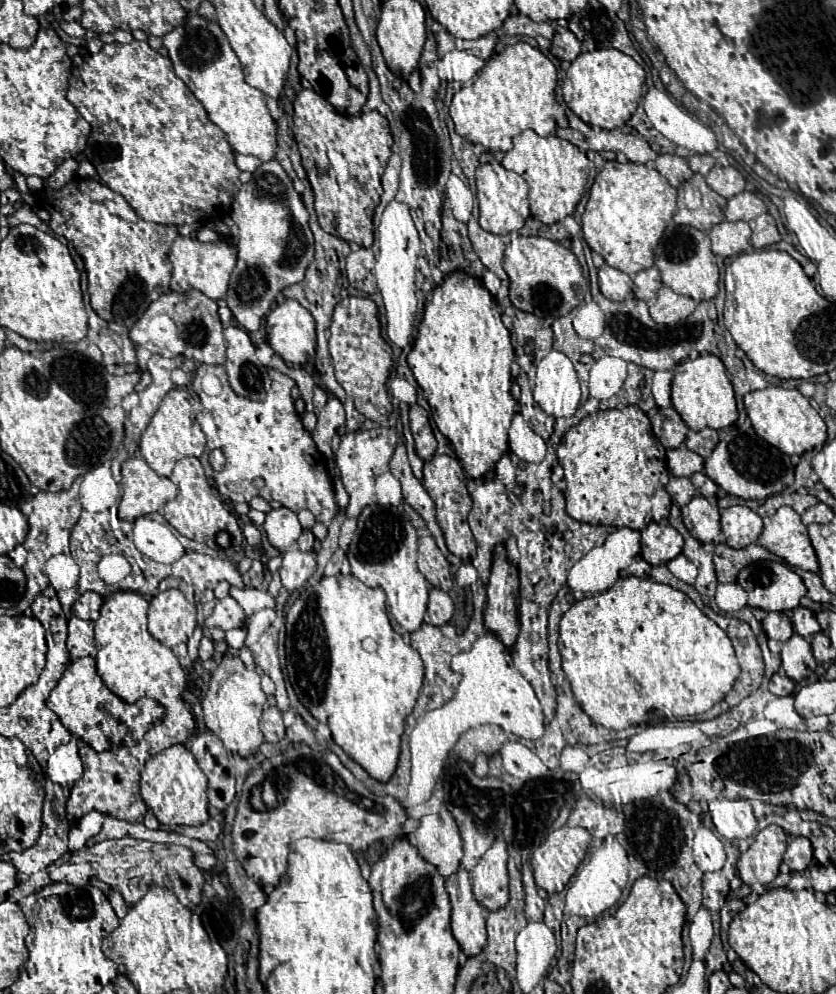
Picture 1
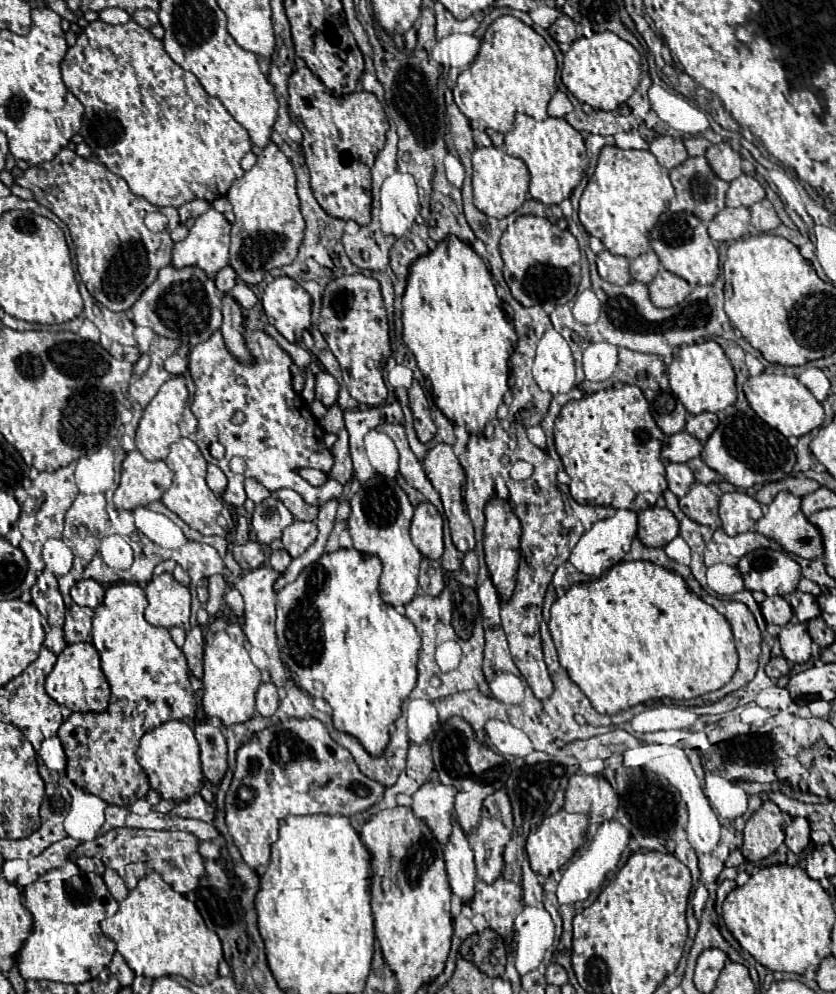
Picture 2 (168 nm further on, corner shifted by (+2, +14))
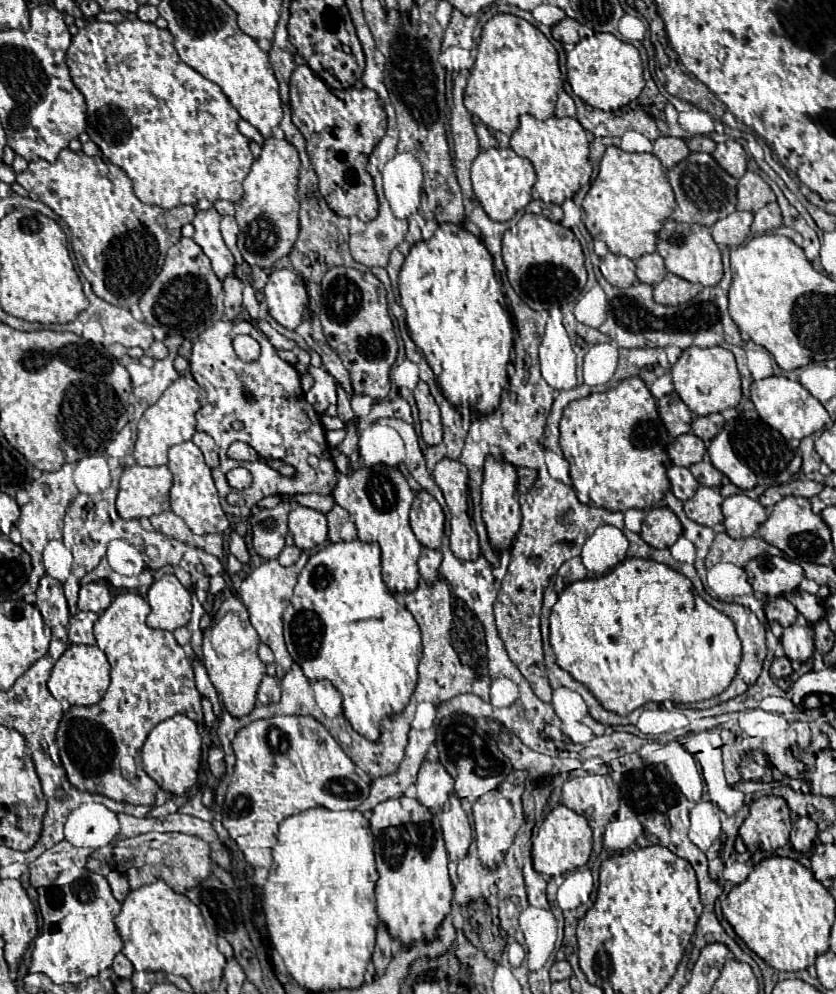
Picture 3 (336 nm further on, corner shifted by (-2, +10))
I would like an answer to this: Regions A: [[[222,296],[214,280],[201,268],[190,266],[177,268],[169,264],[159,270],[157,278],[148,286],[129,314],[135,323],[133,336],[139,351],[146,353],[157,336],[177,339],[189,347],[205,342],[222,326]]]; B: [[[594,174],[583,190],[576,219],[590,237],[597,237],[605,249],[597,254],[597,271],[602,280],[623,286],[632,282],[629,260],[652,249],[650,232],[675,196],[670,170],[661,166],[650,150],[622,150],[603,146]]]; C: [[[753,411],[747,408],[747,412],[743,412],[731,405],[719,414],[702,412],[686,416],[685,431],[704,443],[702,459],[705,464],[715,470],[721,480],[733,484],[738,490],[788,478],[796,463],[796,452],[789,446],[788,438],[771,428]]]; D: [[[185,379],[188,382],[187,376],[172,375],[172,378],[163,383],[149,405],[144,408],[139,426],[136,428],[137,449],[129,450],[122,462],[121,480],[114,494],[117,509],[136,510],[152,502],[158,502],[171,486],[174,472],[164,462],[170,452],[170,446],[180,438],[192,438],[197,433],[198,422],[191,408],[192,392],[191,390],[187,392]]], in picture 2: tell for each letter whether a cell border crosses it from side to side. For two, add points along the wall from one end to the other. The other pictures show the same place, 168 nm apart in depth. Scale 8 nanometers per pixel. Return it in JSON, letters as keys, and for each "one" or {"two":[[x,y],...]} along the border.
{"A":{"two":[[135,324],[148,325],[159,335]]},"B":{"two":[[605,249],[615,254],[624,255],[629,259]]},"C":{"two":[[718,414],[718,424],[710,433],[705,443]]},"D":{"two":[[136,450],[146,459],[163,461]]}}

